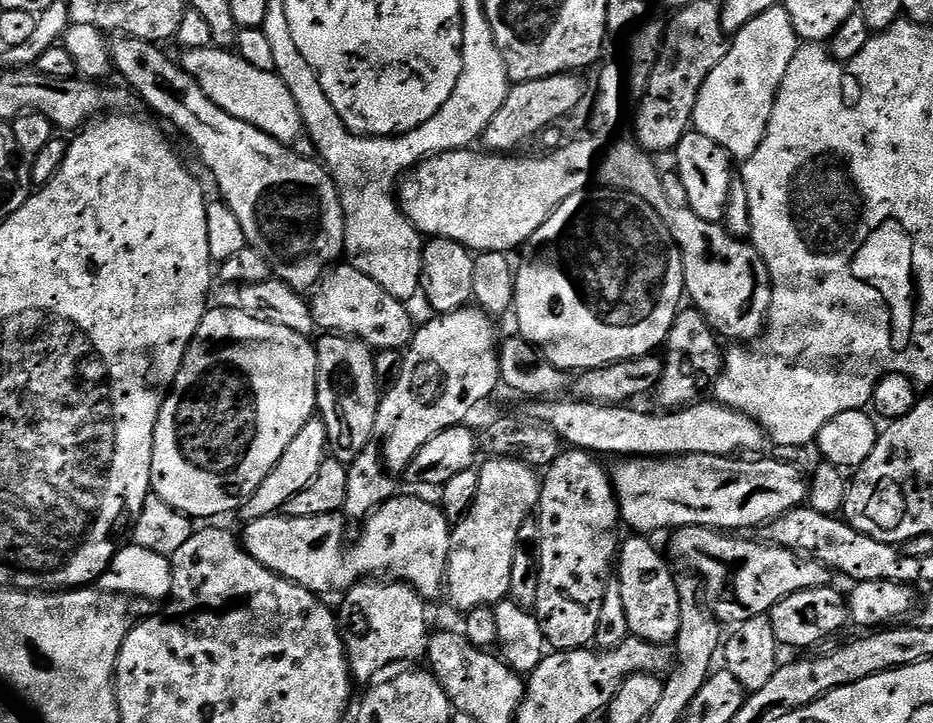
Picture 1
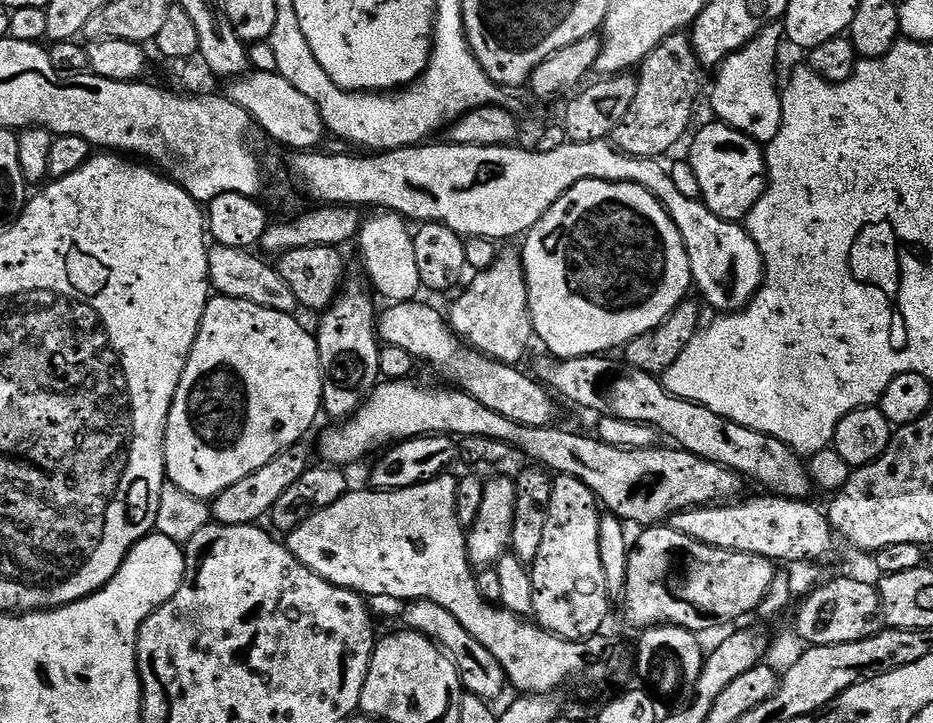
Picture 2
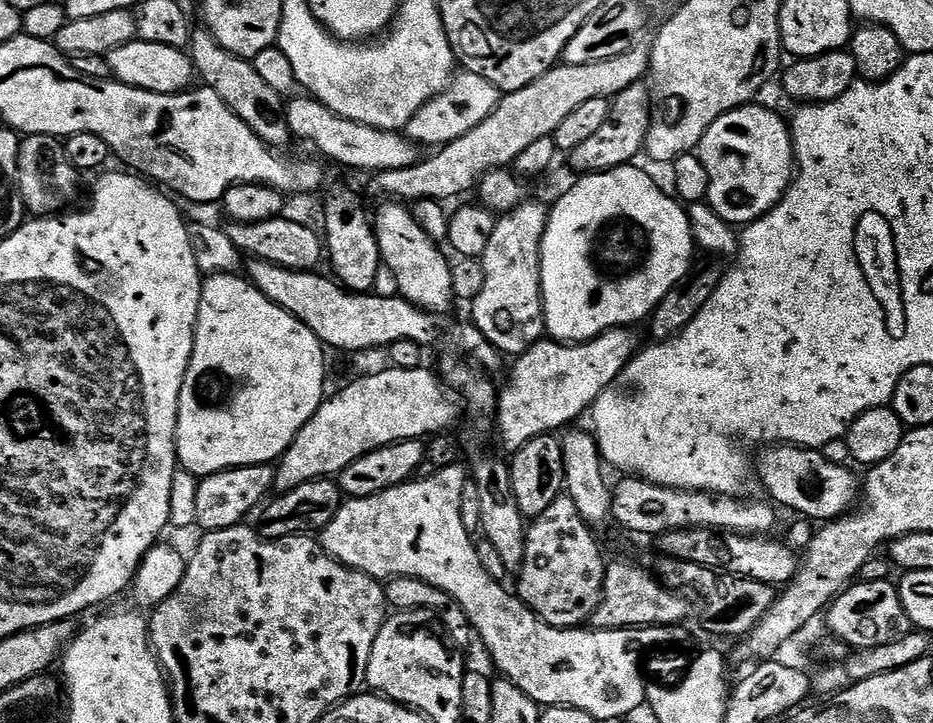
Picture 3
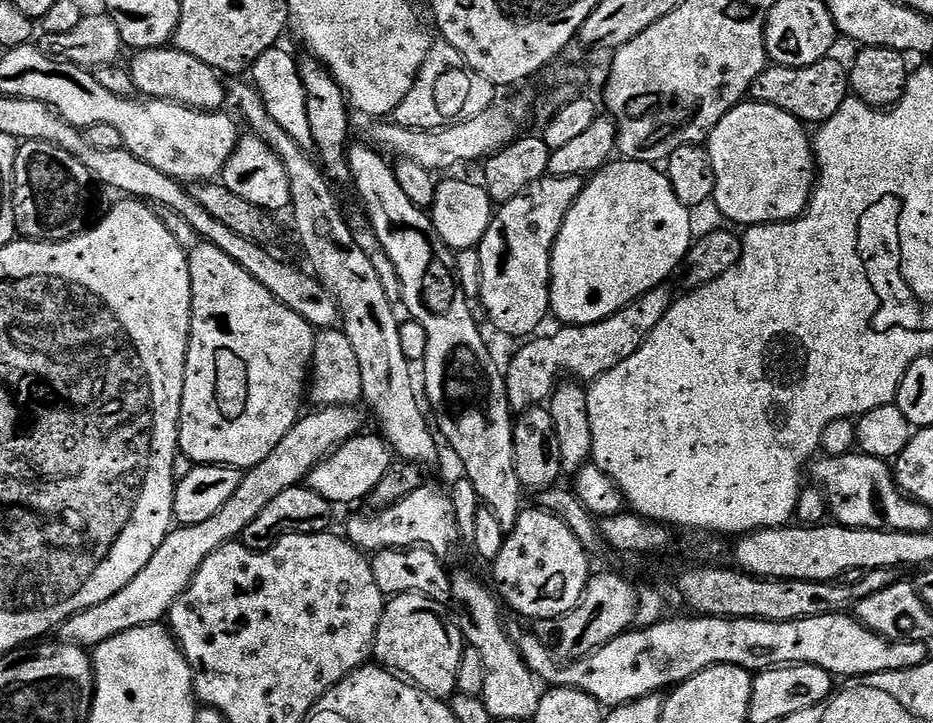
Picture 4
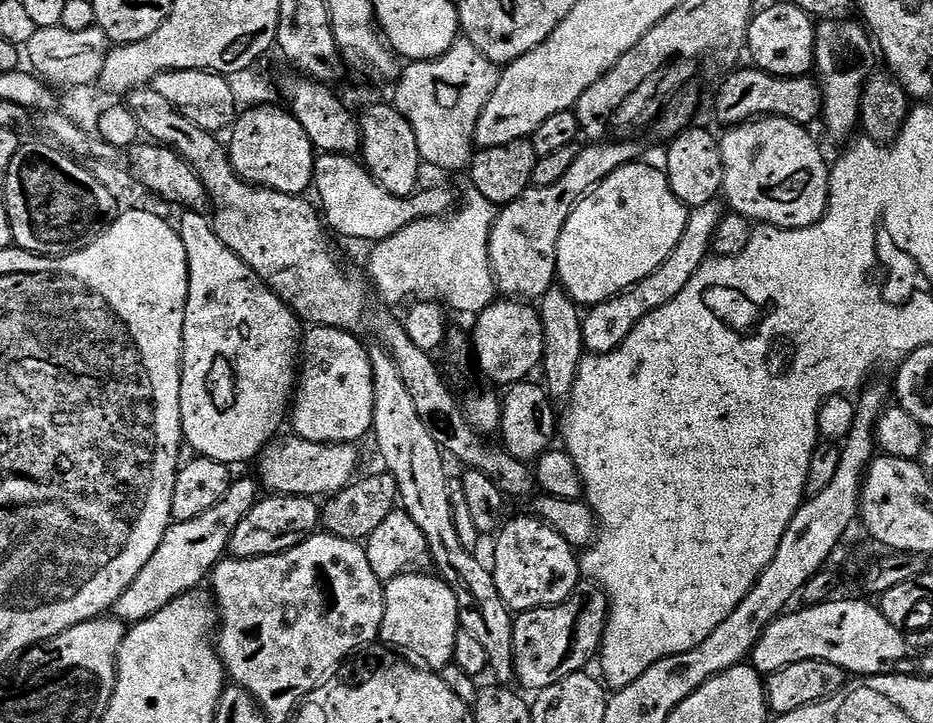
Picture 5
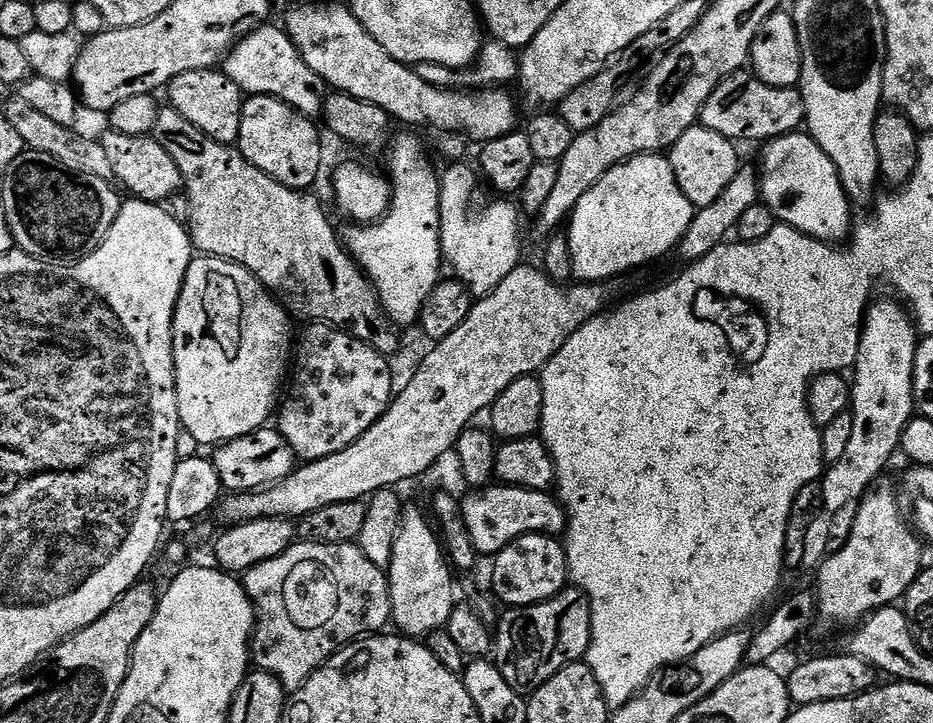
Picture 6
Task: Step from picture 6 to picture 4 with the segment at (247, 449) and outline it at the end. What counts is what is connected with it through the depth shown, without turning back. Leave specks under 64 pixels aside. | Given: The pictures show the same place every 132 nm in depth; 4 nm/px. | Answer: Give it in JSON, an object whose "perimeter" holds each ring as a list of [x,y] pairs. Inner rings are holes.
{"perimeter":[[[361,434],[350,438],[322,462],[318,462],[318,466],[310,470],[306,486],[314,490],[314,494],[322,494],[322,498],[326,498],[334,506],[356,504],[359,500],[367,501],[393,462],[392,447],[386,443],[383,436]]]}

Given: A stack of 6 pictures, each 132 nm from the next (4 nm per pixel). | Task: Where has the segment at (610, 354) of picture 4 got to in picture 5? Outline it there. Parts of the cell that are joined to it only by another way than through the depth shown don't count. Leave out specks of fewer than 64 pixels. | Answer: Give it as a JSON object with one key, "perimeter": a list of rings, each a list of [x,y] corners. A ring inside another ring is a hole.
{"perimeter":[[[713,202],[689,211],[686,230],[682,230],[682,238],[678,238],[678,246],[674,246],[670,258],[666,258],[666,262],[662,262],[662,266],[658,266],[654,274],[646,274],[642,282],[630,286],[625,292],[619,292],[606,302],[591,305],[587,309],[582,323],[584,347],[589,353],[601,356],[618,350],[618,346],[622,346],[622,342],[630,338],[630,330],[634,330],[634,326],[638,326],[638,322],[642,322],[646,314],[654,314],[654,310],[662,310],[666,302],[674,302],[674,298],[678,298],[678,294],[686,290],[690,278],[694,278],[694,274],[698,274],[704,261],[709,259],[714,230],[722,215],[722,209],[718,205],[719,203]]]}

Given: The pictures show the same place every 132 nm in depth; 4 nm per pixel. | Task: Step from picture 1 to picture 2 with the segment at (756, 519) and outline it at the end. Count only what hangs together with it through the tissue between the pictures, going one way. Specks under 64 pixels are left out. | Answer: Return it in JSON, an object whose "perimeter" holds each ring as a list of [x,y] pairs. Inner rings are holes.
{"perimeter":[[[409,378],[377,383],[355,415],[321,434],[320,456],[324,459],[321,461],[328,466],[349,466],[358,463],[379,444],[391,446],[419,436],[494,438],[503,441],[509,449],[516,451],[517,448],[522,455],[530,456],[534,459],[531,461],[549,473],[573,476],[578,478],[578,482],[586,482],[611,515],[629,525],[639,526],[660,526],[683,508],[728,502],[741,495],[742,480],[735,472],[675,446],[619,448],[595,435],[583,436],[568,428],[522,426],[482,406],[482,402],[478,402],[478,398],[470,398],[470,394],[451,387],[435,392],[414,381]]]}

